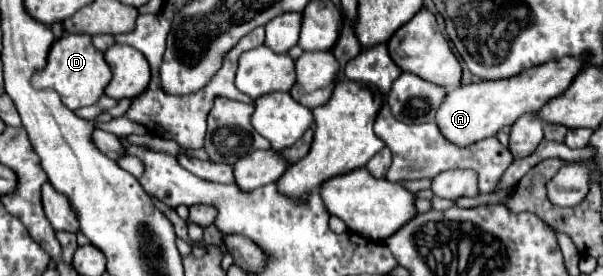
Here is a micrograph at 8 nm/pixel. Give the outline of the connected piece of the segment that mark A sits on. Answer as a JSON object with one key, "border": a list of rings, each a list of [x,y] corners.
{"border":[[[566,56],[548,64],[540,64],[536,68],[528,68],[518,76],[506,80],[492,80],[492,82],[482,80],[476,84],[452,88],[448,90],[444,104],[440,104],[436,112],[436,124],[442,136],[456,146],[480,142],[484,138],[496,136],[498,130],[502,130],[504,126],[512,126],[520,116],[538,112],[538,108],[542,108],[544,102],[564,92],[580,70],[582,70],[580,60]]]}

